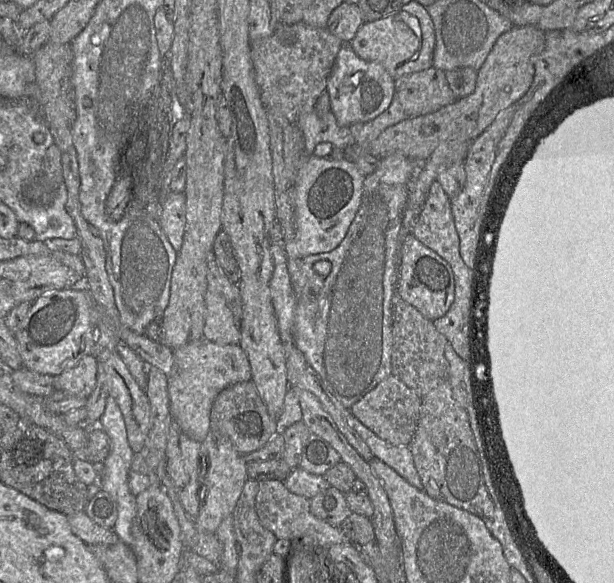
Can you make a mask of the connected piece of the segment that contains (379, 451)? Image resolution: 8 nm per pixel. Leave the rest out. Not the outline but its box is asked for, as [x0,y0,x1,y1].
[348,414,423,490]

